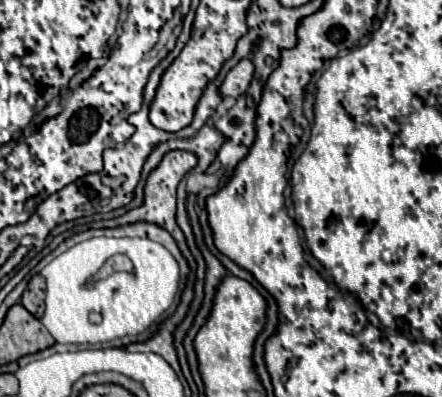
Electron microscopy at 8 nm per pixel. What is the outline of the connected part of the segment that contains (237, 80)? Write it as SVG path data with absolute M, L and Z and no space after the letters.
M240 60L224 78L224 82L220 84L220 94L222 96L232 96L238 98L240 94L244 94L250 86L250 80L254 76L254 64L250 60Z

